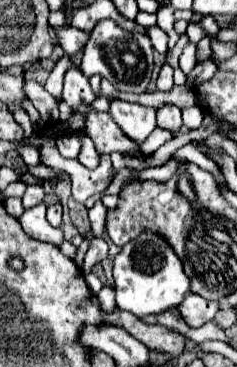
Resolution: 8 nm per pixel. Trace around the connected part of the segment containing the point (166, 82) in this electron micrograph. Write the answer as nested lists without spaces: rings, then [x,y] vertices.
[[[164,63],[162,71],[160,71],[160,91],[170,91],[174,87],[172,81],[172,67],[168,63]]]

